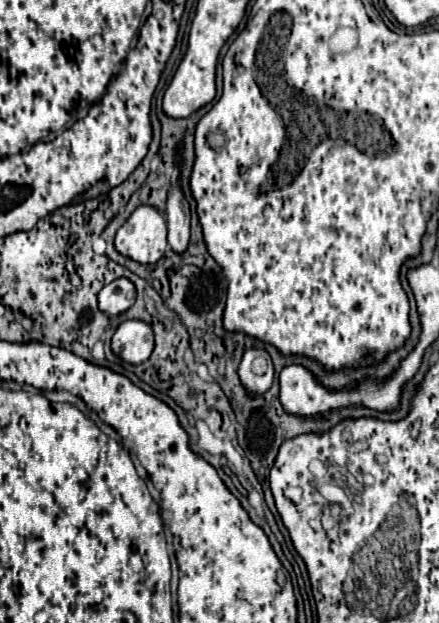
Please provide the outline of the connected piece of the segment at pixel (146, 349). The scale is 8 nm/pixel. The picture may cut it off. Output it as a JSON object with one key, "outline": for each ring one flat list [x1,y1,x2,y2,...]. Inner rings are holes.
{"outline":[[127,320,115,330,111,348,113,354,123,362,129,362,133,366,143,364,153,352,153,330,145,322]]}

